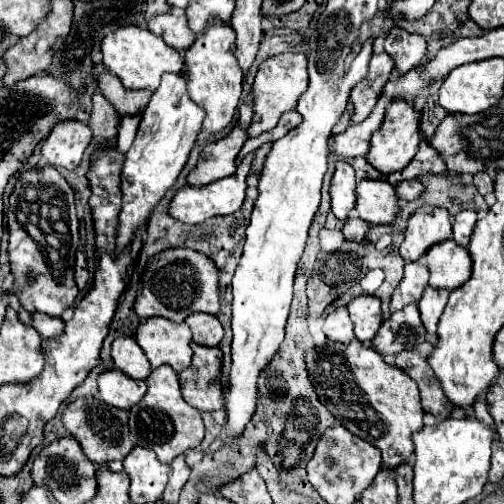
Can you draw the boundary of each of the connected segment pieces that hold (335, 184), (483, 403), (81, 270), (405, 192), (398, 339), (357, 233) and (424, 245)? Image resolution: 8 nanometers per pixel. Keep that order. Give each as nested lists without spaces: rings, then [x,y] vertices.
[[[337,162],[333,180],[331,180],[331,212],[337,220],[345,222],[349,212],[355,208],[355,170],[347,162]]]
[[[481,394],[475,404],[473,404],[473,412],[477,418],[483,418],[483,422],[491,422],[493,424],[493,418],[489,414],[489,408],[487,408],[487,394]]]
[[[77,252],[77,262],[75,262],[75,280],[79,290],[83,290],[87,286],[89,280],[89,270],[87,270],[87,258],[83,252]]]
[[[415,178],[413,180],[403,180],[401,184],[397,184],[397,192],[399,192],[401,200],[415,200],[415,198],[423,196],[425,186],[423,186],[423,182],[419,182]]]
[[[405,306],[399,312],[393,312],[383,326],[379,328],[379,334],[371,340],[371,348],[377,350],[381,356],[397,356],[407,348],[413,348],[421,342],[425,342],[427,330],[419,318],[417,306]]]
[[[349,218],[343,226],[343,234],[347,240],[353,240],[353,242],[363,242],[367,232],[369,232],[371,226],[367,226],[367,222],[363,222],[361,218]]]
[[[419,208],[407,224],[405,240],[399,248],[405,262],[417,262],[431,246],[451,238],[451,216],[443,208]]]

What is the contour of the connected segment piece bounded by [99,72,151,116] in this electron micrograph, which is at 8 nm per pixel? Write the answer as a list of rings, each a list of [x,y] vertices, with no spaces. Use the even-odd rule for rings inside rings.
[[[105,72],[99,76],[99,88],[121,116],[139,114],[151,98],[151,92],[147,92],[147,90],[127,90],[119,82],[119,78],[115,78],[115,74],[111,74],[111,72]],[[133,104],[141,104],[141,108],[135,114],[127,114],[127,112],[131,112],[131,108],[135,108]]]

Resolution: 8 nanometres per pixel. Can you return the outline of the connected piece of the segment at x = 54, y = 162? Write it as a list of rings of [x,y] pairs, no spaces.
[[[67,120],[53,126],[49,138],[41,144],[41,154],[51,166],[75,170],[89,144],[91,128],[79,120]]]

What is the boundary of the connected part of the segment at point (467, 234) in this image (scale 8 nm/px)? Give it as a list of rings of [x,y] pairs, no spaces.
[[[459,212],[453,216],[453,238],[459,246],[467,246],[469,244],[469,238],[471,238],[471,232],[475,228],[475,222],[477,222],[477,214],[475,212]]]

